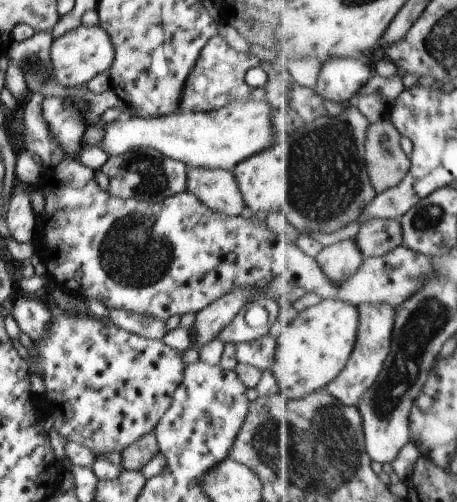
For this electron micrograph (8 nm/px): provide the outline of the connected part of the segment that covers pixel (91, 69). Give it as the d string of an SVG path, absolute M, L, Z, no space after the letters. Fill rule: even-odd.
M80 26L70 30L60 38L53 38L50 46L50 61L52 62L52 80L62 87L87 85L94 76L107 72L114 60L114 44L102 26L87 28Z

